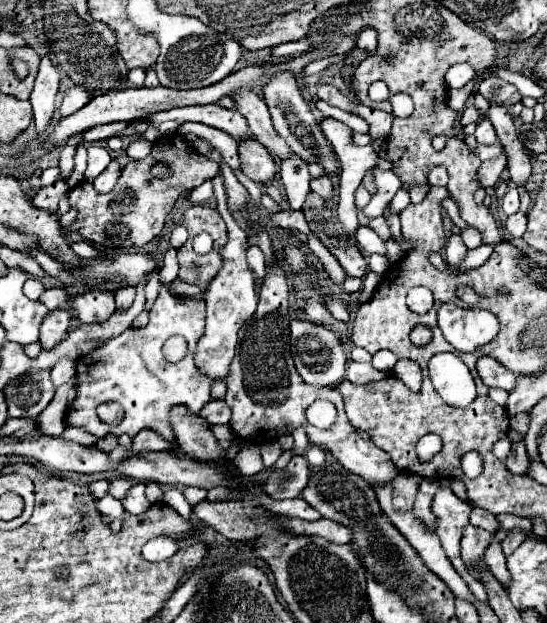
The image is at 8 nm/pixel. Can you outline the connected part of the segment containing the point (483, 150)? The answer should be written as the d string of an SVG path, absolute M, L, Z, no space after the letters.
M496 143L496 145L478 145L478 147L474 149L474 153L476 153L482 161L494 159L496 155L500 155L500 151L502 151L502 145L500 145L500 143Z

